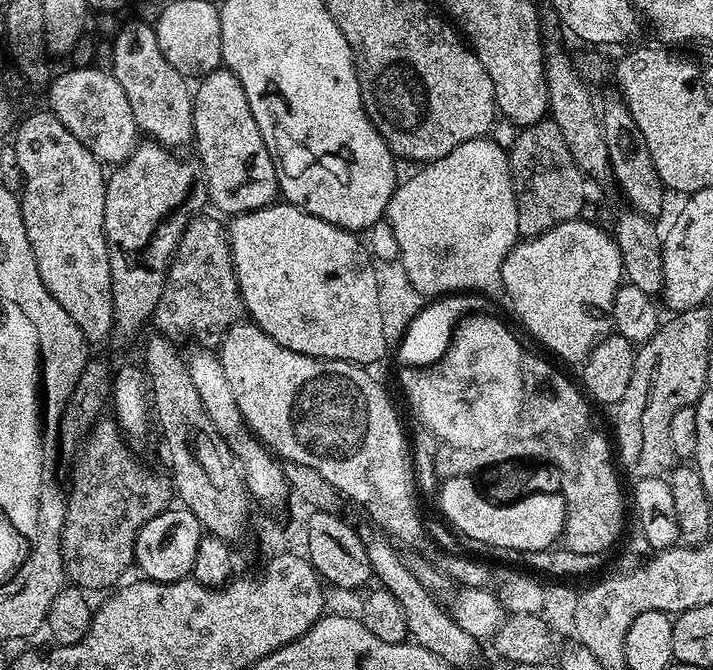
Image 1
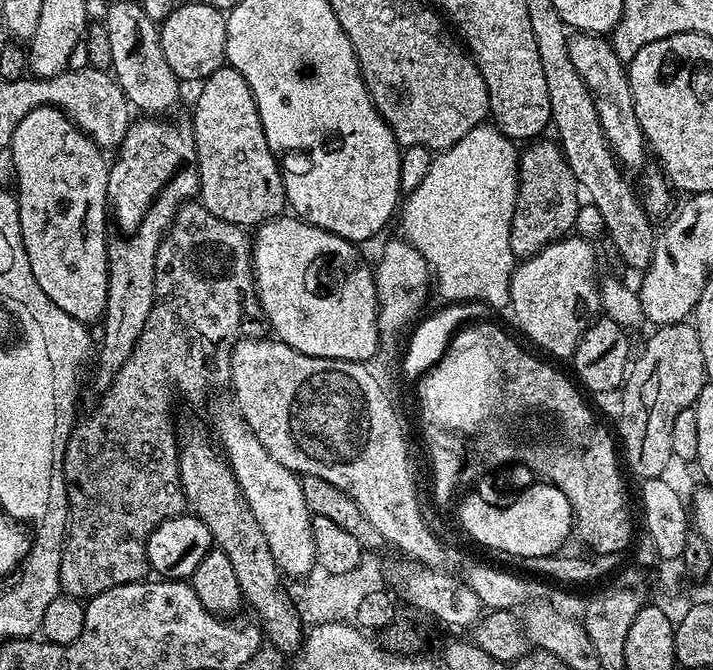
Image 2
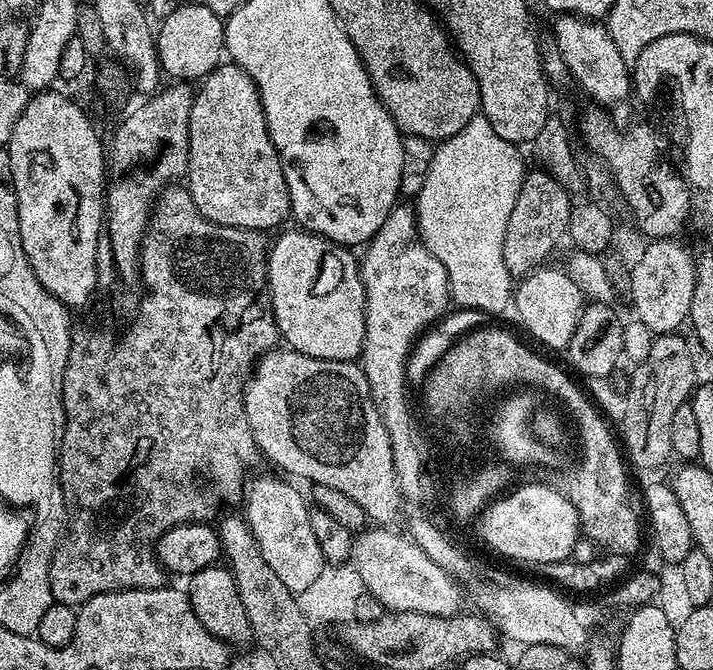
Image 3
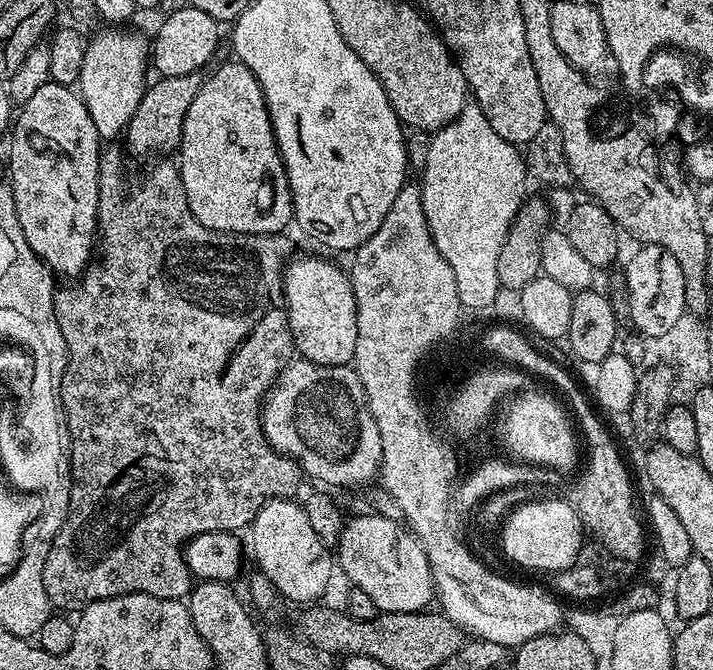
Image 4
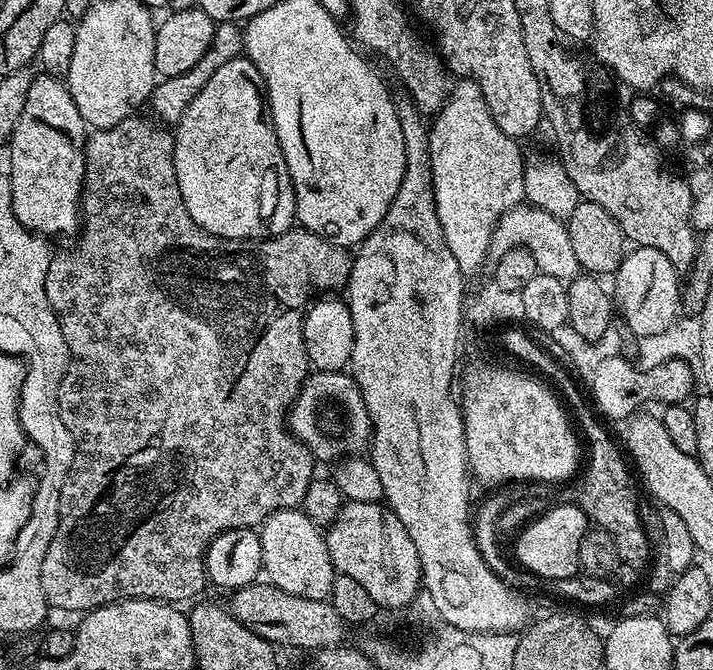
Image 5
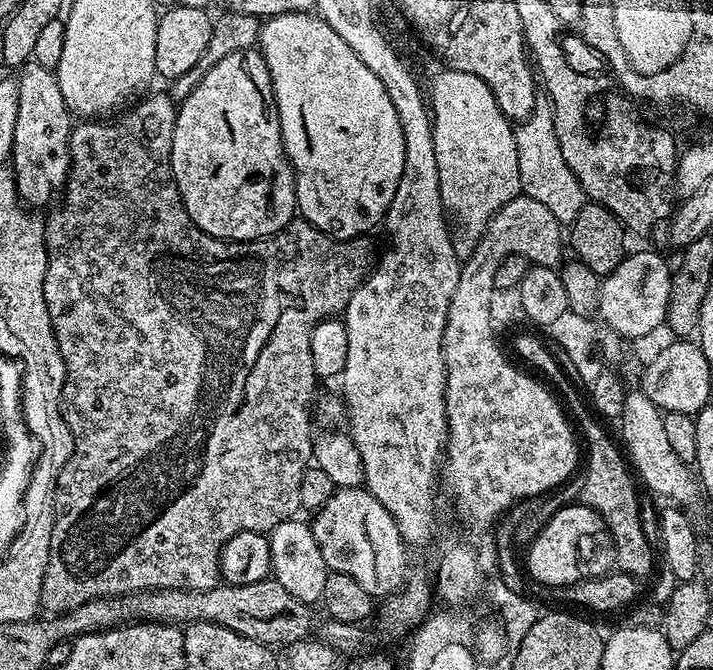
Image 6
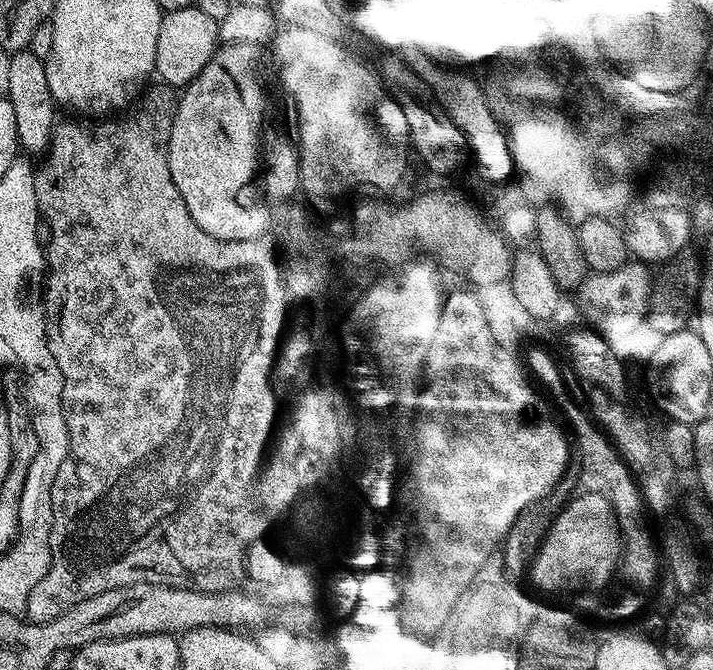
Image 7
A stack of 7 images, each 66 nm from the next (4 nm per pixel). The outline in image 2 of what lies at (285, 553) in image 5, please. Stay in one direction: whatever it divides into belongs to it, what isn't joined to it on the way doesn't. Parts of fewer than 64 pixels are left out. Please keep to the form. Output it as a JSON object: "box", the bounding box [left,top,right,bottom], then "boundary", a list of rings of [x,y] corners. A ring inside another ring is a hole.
{"box":[212,400,316,577],"boundary":[[[228,400],[218,405],[212,414],[214,416],[212,428],[217,443],[232,469],[250,510],[263,528],[278,569],[287,577],[288,575],[305,577],[316,565],[316,555],[314,554],[312,515],[302,495],[299,475],[290,471],[276,458],[271,458],[270,452],[262,446],[262,442],[258,441],[257,436],[250,430],[249,424],[245,422],[244,416],[233,401]]]}

